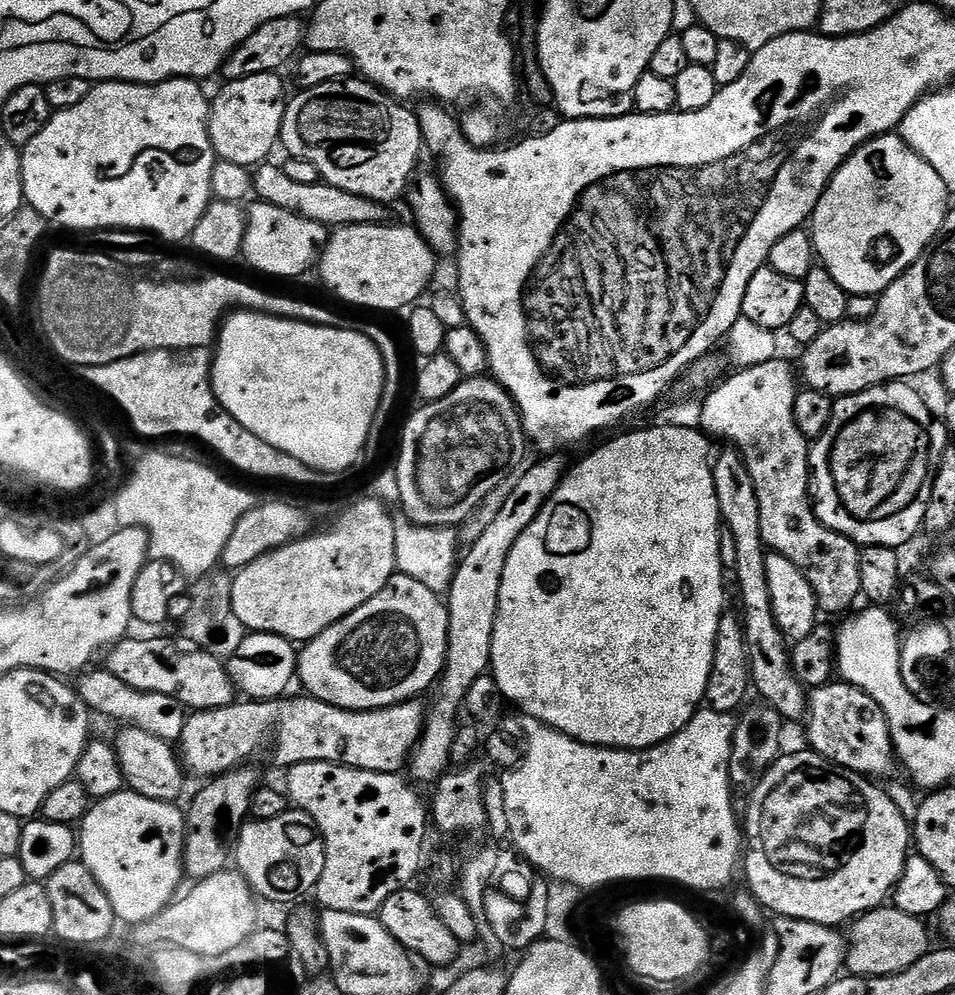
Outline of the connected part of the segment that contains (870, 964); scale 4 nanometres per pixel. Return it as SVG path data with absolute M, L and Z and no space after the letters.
M881 906L851 921L846 932L846 968L853 976L898 974L906 966L914 966L930 950L928 928L923 919L911 916L895 906Z

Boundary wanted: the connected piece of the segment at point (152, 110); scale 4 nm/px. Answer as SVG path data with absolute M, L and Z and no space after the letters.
M187 78L178 80L164 80L160 84L125 84L123 82L100 82L93 87L90 94L86 94L86 98L82 98L82 102L78 102L78 106L74 106L70 110L62 110L61 112L53 111L52 117L46 122L46 126L36 135L31 142L25 146L20 153L20 165L22 166L22 186L24 187L24 199L27 207L38 210L38 214L42 214L42 218L46 218L49 225L60 228L69 228L72 232L96 232L99 228L133 228L136 232L153 232L156 236L161 236L164 240L184 240L187 241L191 237L194 226L198 226L198 218L202 218L202 214L206 214L209 204L212 203L212 187L210 186L210 174L214 170L217 162L216 151L212 148L212 140L208 136L208 113L210 111L209 97L204 97L204 92L199 83Z

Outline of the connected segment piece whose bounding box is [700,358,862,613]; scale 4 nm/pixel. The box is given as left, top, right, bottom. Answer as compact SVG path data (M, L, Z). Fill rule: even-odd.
M775 358L761 365L752 365L733 371L729 380L724 380L701 403L701 424L709 437L717 436L720 440L729 440L731 447L739 452L744 459L744 466L752 479L756 498L758 500L758 514L760 515L760 530L764 539L765 549L771 550L777 556L790 558L798 570L810 582L816 595L816 606L821 613L847 613L852 603L861 599L860 591L860 548L847 536L830 530L816 518L810 503L808 490L808 454L809 449L792 448L788 440L784 440L784 424L792 424L794 398L798 391L797 377L794 368L782 358Z

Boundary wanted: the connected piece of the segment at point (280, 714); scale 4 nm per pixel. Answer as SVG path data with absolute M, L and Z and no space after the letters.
M299 694L293 700L289 698L277 698L275 700L253 700L251 702L233 702L217 708L202 708L193 711L185 719L180 729L178 741L178 756L183 767L189 773L203 778L215 778L231 768L239 768L247 765L248 760L267 740L276 736L276 760L284 770L292 768L298 763L326 762L340 764L342 767L357 768L362 771L376 771L399 773L408 761L412 749L420 732L424 729L426 708L419 699L413 698L404 701L403 704L391 704L385 708L374 710L346 710L338 706L330 706L321 700L315 700L313 696Z

